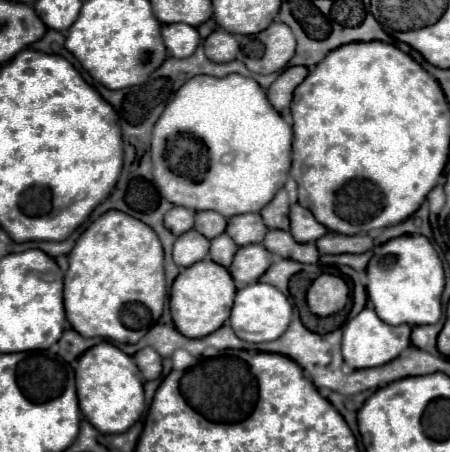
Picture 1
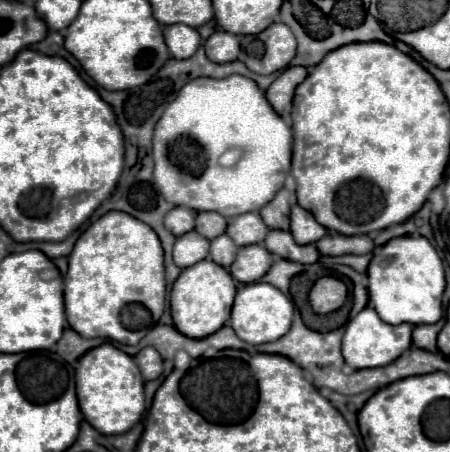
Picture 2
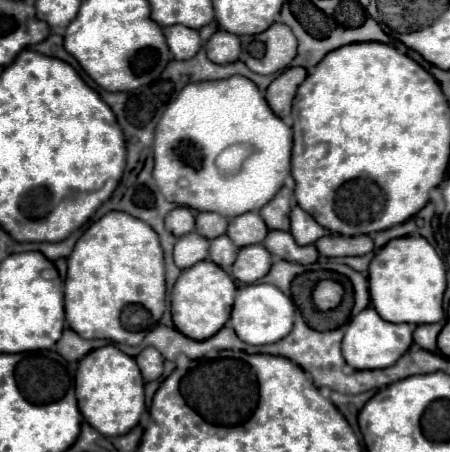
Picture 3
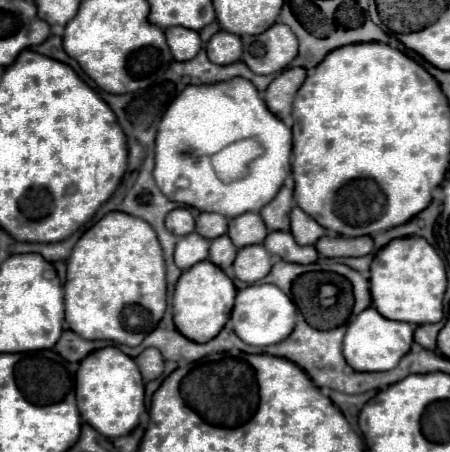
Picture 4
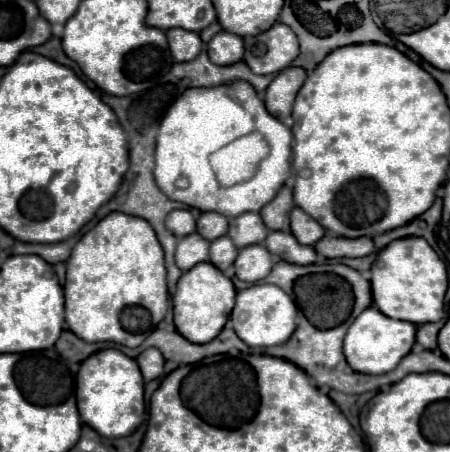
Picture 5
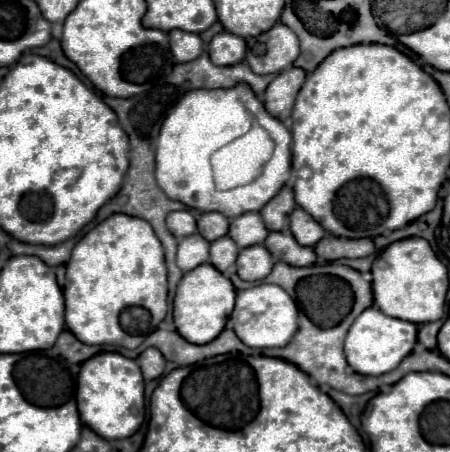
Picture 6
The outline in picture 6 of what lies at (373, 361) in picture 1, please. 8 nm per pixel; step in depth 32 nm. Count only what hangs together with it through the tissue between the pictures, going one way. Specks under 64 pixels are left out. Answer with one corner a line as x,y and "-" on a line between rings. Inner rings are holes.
370,306
354,320
354,324
348,330
344,342
346,360
358,374
370,374
370,376
386,374
394,370
400,364
400,360
412,352
416,344
416,332
418,332
416,324
390,318
384,312
380,312
380,308

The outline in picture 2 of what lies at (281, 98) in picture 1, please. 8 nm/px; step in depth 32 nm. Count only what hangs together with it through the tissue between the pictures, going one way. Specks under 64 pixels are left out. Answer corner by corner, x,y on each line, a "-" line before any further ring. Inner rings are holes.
290,66
286,68
266,90
266,98
272,104
272,108
286,120
290,122
290,104
294,96
294,88
306,78
306,68
304,66

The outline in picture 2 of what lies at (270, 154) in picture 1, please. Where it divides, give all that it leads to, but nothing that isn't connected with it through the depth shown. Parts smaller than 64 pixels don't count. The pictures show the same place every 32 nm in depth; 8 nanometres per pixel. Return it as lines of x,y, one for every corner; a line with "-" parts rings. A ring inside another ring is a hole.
232,74
222,80
194,78
188,84
184,84
182,90
176,94
176,98
164,110
162,118
158,120
154,128
154,138
152,138
154,180
162,196
176,206
186,206
190,210
214,210
226,218
238,216
244,212
258,212
260,208
264,208
264,204
268,204
274,198
274,194
284,186
286,172
290,172
290,156
292,156
292,128
276,112
272,112
272,106
268,104
258,84
240,74
-
180,136
188,136
202,146
206,168
202,168
200,176
192,176
192,168
176,168
170,162
168,148
-
232,148
238,148
242,152
238,164
232,168
220,166
218,164
220,154

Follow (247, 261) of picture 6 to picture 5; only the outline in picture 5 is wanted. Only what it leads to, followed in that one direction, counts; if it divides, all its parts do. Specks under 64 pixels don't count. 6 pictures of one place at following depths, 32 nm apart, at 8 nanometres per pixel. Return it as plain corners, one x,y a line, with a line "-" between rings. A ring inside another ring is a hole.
262,244
242,248
234,262
234,272
244,282
258,282
272,270
272,256

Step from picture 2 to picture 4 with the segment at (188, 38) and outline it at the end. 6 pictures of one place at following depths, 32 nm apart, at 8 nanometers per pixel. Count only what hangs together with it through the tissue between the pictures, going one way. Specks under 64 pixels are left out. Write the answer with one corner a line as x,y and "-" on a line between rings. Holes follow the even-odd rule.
166,28
164,30
174,60
192,60
200,50
200,36
188,28

